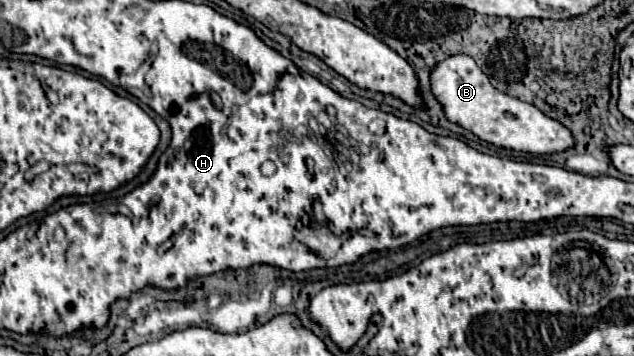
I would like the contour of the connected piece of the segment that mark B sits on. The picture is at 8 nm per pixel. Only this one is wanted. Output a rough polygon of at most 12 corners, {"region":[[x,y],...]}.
{"region":[[469,55],[439,61],[447,121],[503,149],[559,153],[573,135],[497,91]]}

